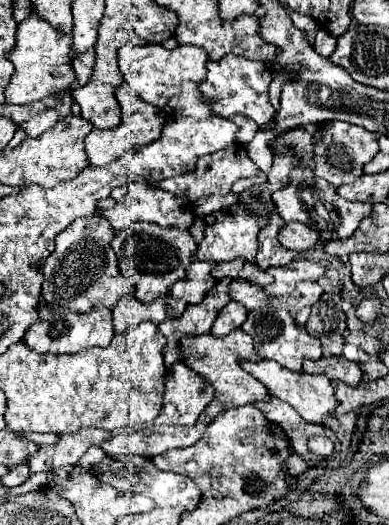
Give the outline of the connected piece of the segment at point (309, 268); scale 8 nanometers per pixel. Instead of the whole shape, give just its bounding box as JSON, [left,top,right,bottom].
[265,259,325,297]

